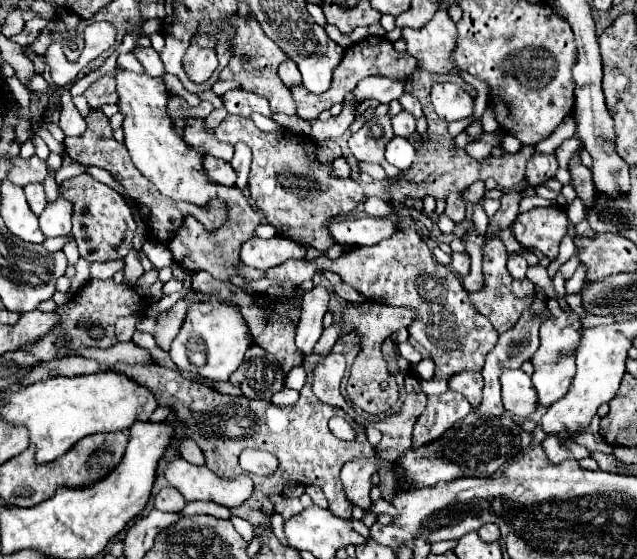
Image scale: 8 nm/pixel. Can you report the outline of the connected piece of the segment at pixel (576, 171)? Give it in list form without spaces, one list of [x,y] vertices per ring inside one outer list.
[[[580,150],[574,152],[574,156],[570,158],[570,164],[568,164],[568,172],[572,176],[570,184],[574,186],[576,190],[576,196],[582,200],[584,204],[584,210],[592,210],[594,206],[594,182],[592,182],[592,172],[580,162]]]

